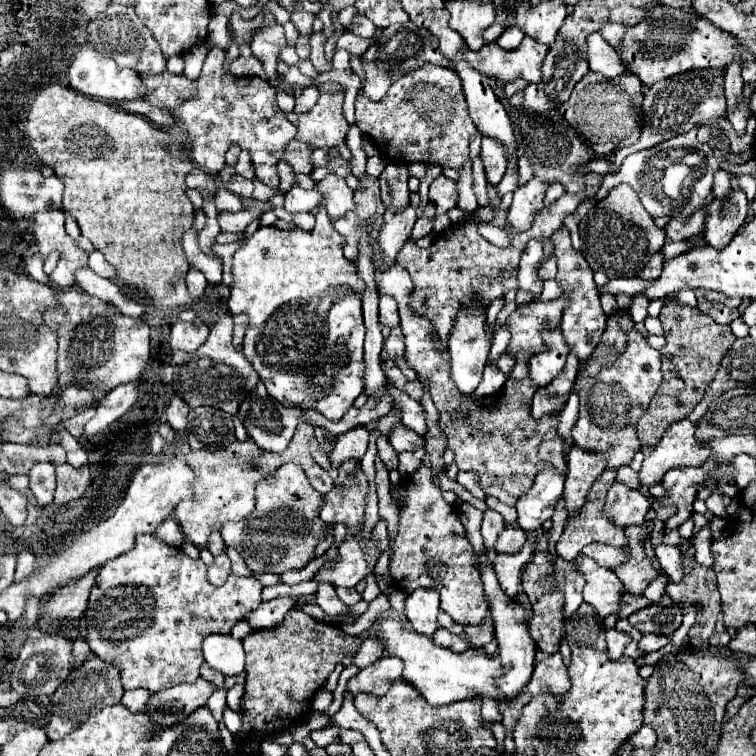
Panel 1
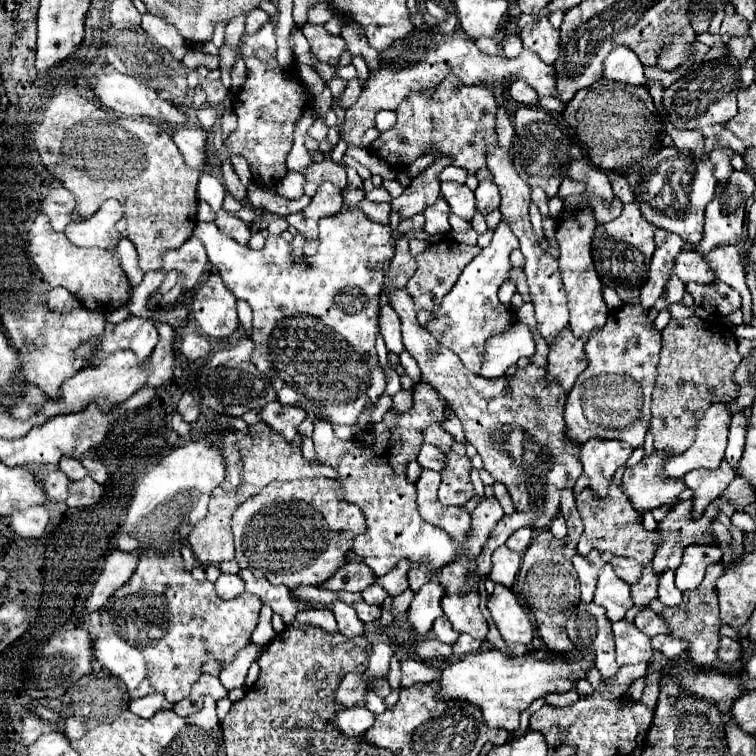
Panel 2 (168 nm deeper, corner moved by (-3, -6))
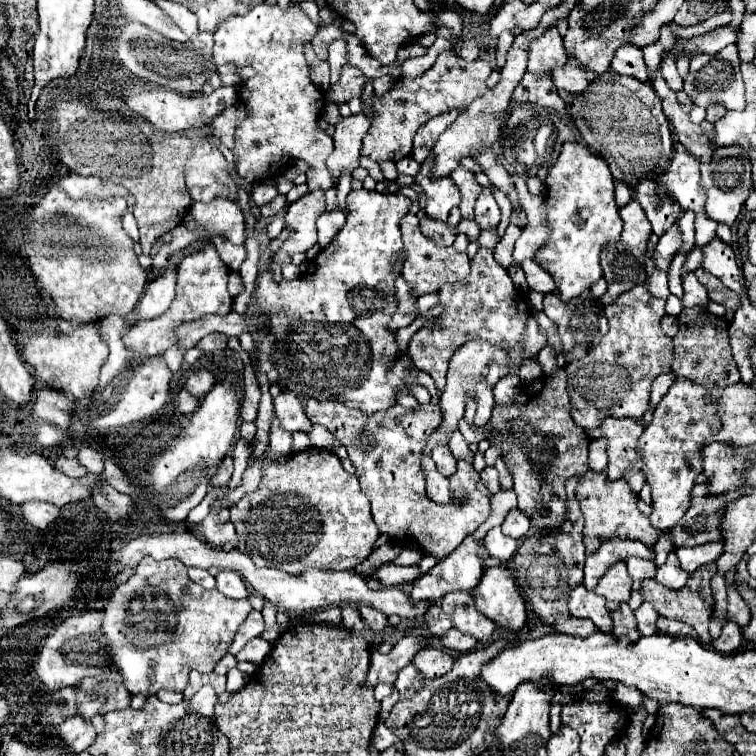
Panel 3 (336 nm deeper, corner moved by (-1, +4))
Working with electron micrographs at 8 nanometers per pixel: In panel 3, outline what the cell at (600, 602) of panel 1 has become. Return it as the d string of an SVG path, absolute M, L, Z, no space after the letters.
M625 562L611 566L611 570L599 580L595 592L607 598L609 612L615 612L623 602L627 602L631 596L631 578L627 574Z

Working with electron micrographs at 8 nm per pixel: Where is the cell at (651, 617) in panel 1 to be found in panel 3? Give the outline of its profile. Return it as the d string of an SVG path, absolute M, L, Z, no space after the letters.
M643 602L643 604L635 610L635 616L637 616L637 628L639 628L639 632L641 632L643 636L651 636L651 634L657 632L655 622L657 622L659 614L657 614L657 610L655 610L649 602Z

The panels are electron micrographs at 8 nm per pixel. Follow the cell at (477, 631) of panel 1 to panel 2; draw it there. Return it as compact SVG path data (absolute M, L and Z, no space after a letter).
M461 634L459 640L453 644L453 654L455 656L465 656L465 654L471 654L471 652L479 652L481 648L483 648L481 640L471 638L469 634Z

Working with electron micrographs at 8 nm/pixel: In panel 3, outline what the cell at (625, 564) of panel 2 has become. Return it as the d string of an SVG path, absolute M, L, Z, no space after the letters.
M629 558L627 560L627 568L629 568L631 580L653 578L655 572L657 572L657 566L651 560L641 560L641 558Z

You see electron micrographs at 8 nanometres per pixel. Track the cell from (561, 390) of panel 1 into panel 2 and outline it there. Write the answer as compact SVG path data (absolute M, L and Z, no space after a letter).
M567 330L563 334L563 340L559 340L555 348L549 348L547 374L551 378L557 378L557 384L565 394L573 388L577 376L587 366L583 346L585 346L585 340L577 340L575 336L571 336L571 330Z

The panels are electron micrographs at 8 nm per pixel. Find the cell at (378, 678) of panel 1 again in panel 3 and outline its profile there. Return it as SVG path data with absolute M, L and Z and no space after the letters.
M423 648L415 658L413 664L417 666L417 670L425 676L425 678L439 678L443 674L447 674L453 666L453 656L445 654L443 650L437 648Z

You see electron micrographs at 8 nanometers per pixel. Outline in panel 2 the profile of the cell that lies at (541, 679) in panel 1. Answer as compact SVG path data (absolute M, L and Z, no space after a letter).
M575 688L567 690L567 692L553 692L553 694L547 694L545 696L545 702L549 706L571 706L579 700L579 694Z

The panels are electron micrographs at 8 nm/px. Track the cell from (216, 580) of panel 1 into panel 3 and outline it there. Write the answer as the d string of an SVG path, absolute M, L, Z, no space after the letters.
M221 570L217 574L217 590L227 598L235 598L235 600L247 598L247 586L243 578L233 570Z

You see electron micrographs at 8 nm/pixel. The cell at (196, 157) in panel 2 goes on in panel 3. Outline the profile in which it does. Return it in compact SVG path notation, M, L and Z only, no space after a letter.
M199 138L195 152L187 162L187 190L193 198L193 202L209 202L213 196L223 196L223 198L229 198L229 200L237 200L237 192L243 184L233 178L235 170L229 168L225 156L223 154L211 154L211 150L213 148L207 142L207 138Z

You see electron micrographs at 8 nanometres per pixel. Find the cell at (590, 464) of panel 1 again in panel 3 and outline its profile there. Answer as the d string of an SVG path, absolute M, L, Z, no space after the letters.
M605 418L601 428L605 432L605 440L609 442L609 450L607 450L609 480L623 478L625 472L631 472L631 470L639 472L645 466L641 460L641 454L637 454L637 440L645 430L643 420Z

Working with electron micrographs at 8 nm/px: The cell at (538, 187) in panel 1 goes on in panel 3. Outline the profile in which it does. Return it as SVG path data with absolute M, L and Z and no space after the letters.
M479 248L477 256L471 260L469 278L465 278L465 282L445 286L445 290L439 290L439 296L441 304L445 304L445 312L441 314L441 330L431 332L429 326L425 326L415 332L409 346L413 364L431 376L438 390L442 391L446 385L446 373L453 352L469 340L485 340L507 352L507 370L501 370L497 364L489 368L485 376L485 384L489 388L493 388L501 378L515 374L521 364L523 332L529 320L529 300L527 296L521 296L521 290L513 286L507 268L495 262L493 252L487 248Z

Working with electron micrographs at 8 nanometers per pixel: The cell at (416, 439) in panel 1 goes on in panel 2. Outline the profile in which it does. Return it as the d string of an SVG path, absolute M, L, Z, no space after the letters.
M421 444L417 462L419 462L423 468L429 468L429 470L437 470L437 472L439 472L439 470L443 468L443 452L441 452L437 446Z

